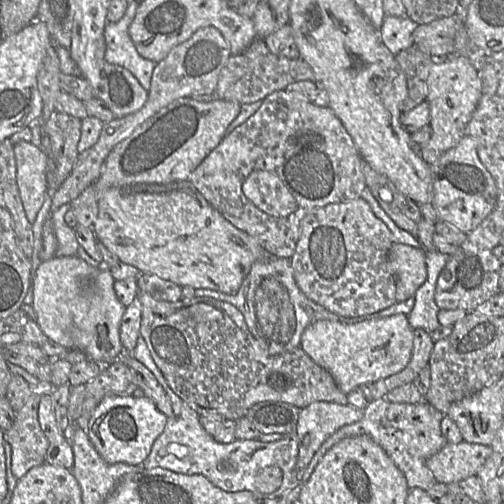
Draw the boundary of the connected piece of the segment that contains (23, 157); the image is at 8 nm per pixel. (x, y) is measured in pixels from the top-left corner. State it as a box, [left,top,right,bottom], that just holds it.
[14,142,46,223]

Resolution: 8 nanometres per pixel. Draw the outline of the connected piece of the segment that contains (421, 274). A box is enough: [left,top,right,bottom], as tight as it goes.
[388,243,427,301]

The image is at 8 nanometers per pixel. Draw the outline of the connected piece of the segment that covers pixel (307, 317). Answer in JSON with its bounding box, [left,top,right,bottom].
[195,255,365,355]

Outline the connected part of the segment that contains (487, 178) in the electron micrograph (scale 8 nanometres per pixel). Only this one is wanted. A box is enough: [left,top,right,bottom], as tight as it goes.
[430,135,498,234]

